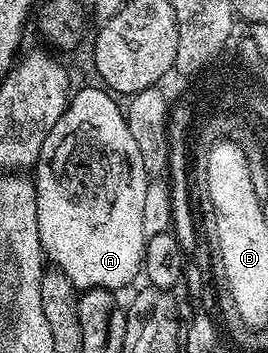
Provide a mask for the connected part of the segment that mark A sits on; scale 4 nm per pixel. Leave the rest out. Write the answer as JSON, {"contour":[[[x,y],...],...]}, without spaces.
{"contour":[[[95,86],[79,90],[76,94],[74,91],[67,103],[67,110],[57,124],[53,124],[39,153],[39,161],[33,167],[37,228],[44,255],[50,261],[51,258],[55,261],[52,263],[63,271],[63,275],[76,288],[84,291],[102,286],[105,290],[115,292],[118,286],[129,285],[135,273],[140,273],[143,264],[145,237],[142,216],[149,175],[142,163],[140,149],[127,127],[124,107],[119,107],[106,89]]]}

